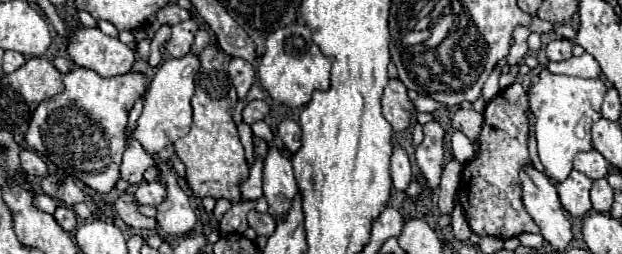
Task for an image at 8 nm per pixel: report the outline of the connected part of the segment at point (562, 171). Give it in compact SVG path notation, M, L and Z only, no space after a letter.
M542 69L540 81L530 87L530 109L536 117L534 135L538 143L538 155L546 169L546 175L556 181L564 181L572 171L572 159L580 151L592 149L590 145L590 127L598 121L600 105L606 93L606 85L600 79L580 79L568 75L554 75L548 69Z

